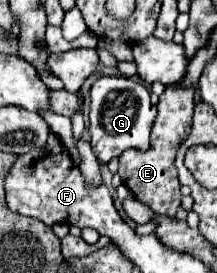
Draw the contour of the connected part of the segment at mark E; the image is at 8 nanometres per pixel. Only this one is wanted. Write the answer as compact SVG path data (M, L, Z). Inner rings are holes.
M170 86L164 90L158 102L158 116L152 128L152 140L148 152L124 152L120 156L120 178L128 186L128 190L144 204L148 204L154 212L174 216L176 208L182 202L180 194L180 182L174 168L174 158L178 152L178 146L186 140L192 124L194 114L194 86Z

